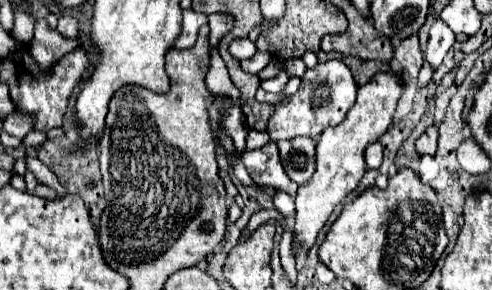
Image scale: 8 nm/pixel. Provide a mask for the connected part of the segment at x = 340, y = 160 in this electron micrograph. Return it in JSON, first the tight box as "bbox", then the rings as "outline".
{"bbox":[294,72,404,250],"outline":[[[380,72],[374,76],[374,80],[358,88],[356,104],[350,108],[346,120],[322,132],[316,144],[316,172],[310,182],[298,186],[298,194],[296,194],[294,240],[302,248],[310,250],[314,246],[316,236],[322,230],[322,226],[328,222],[334,206],[342,202],[358,186],[360,178],[366,172],[364,150],[368,144],[376,142],[392,124],[392,116],[402,92],[404,92],[404,86],[394,74]]]}

